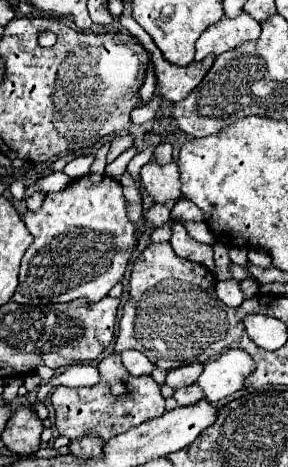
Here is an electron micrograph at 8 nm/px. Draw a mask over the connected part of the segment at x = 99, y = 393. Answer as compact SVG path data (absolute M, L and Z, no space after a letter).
M108 352L106 358L98 360L98 372L100 382L96 386L86 388L56 386L54 394L50 396L52 406L56 410L56 428L60 436L76 440L92 434L98 436L102 442L108 442L110 438L130 430L132 426L138 426L140 422L162 416L166 412L160 386L152 380L152 376L132 376L124 368L120 354Z

